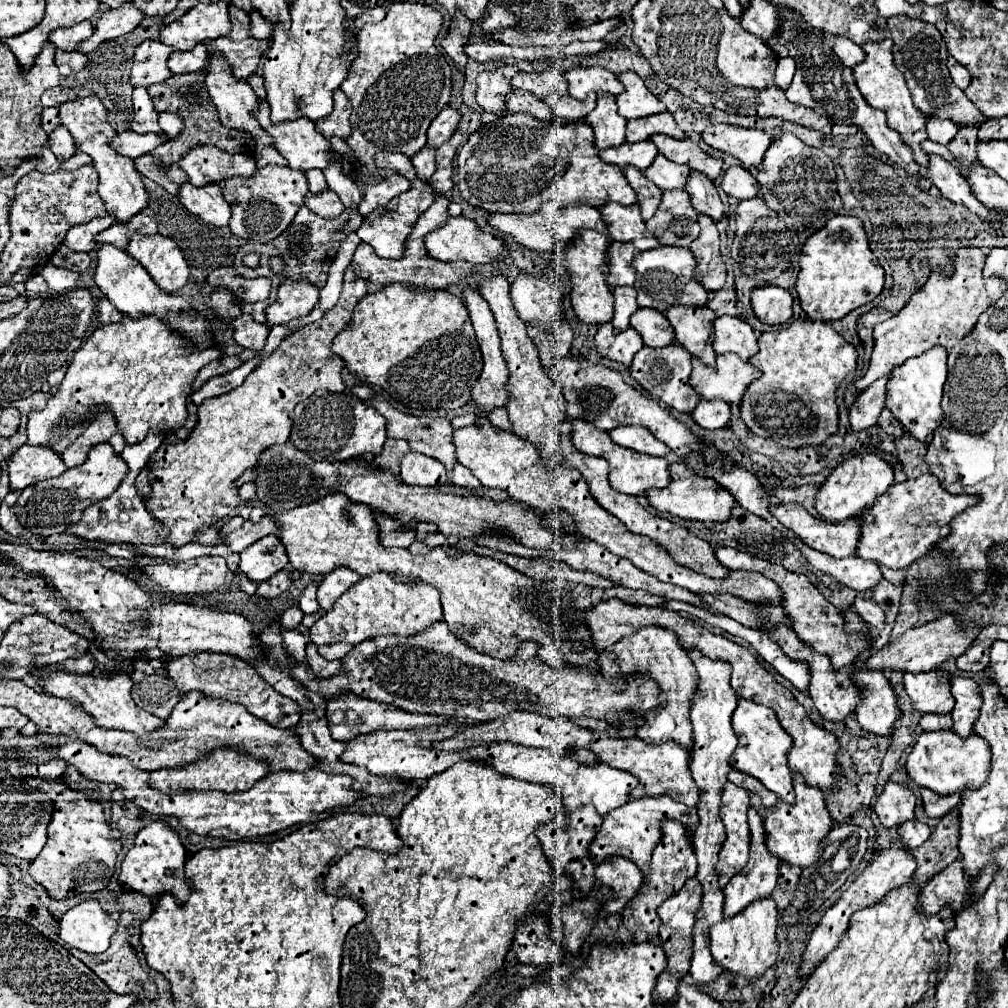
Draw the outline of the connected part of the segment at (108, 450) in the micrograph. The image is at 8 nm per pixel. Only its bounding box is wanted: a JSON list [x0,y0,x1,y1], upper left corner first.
[14,443,128,537]

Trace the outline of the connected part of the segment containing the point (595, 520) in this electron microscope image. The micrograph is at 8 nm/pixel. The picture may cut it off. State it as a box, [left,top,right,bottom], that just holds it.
[452,417,782,605]

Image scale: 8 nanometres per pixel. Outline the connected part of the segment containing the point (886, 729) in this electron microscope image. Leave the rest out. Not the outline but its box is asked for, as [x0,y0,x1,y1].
[854,669,902,737]

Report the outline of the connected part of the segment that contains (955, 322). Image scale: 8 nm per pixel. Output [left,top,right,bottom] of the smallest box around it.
[854,247,1006,391]

